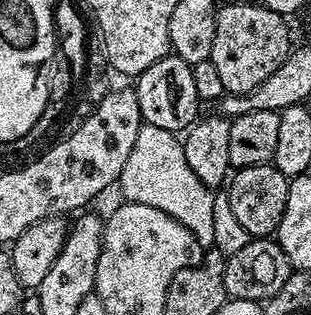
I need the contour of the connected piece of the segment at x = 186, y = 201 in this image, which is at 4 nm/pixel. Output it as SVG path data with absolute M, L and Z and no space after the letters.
M140 125L137 140L133 140L133 152L129 152L129 160L125 160L125 168L121 168L119 173L117 190L124 194L122 197L128 202L160 209L179 221L191 230L203 248L212 245L215 194L212 187L197 180L193 168L189 168L185 160L183 143L174 133L165 128Z

